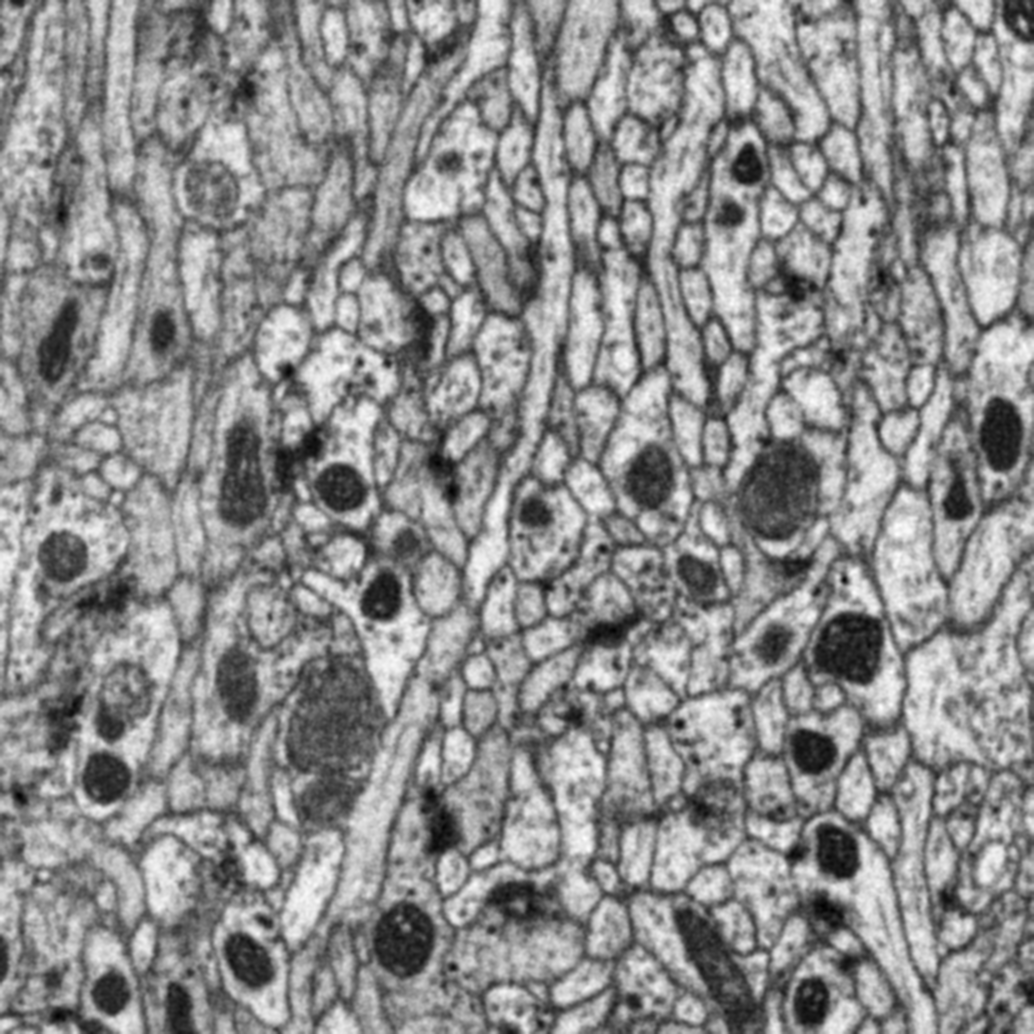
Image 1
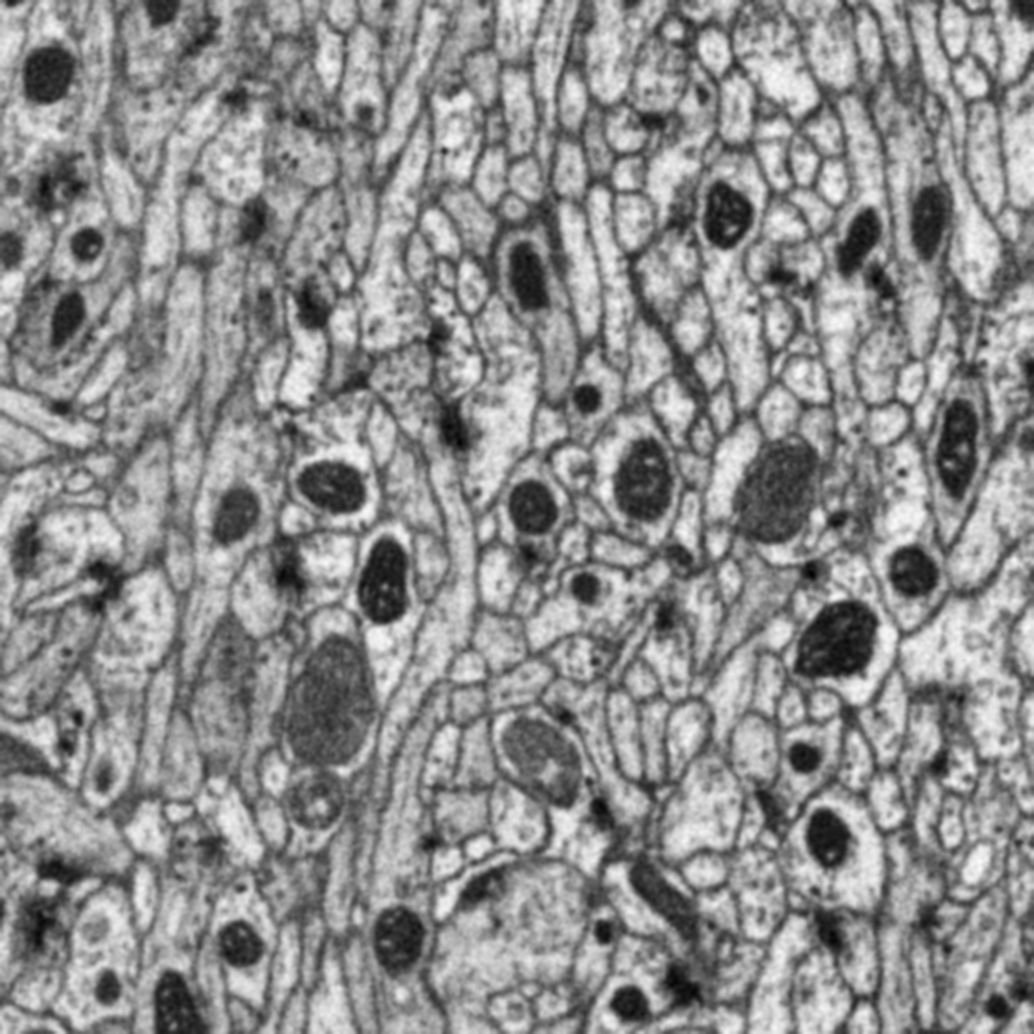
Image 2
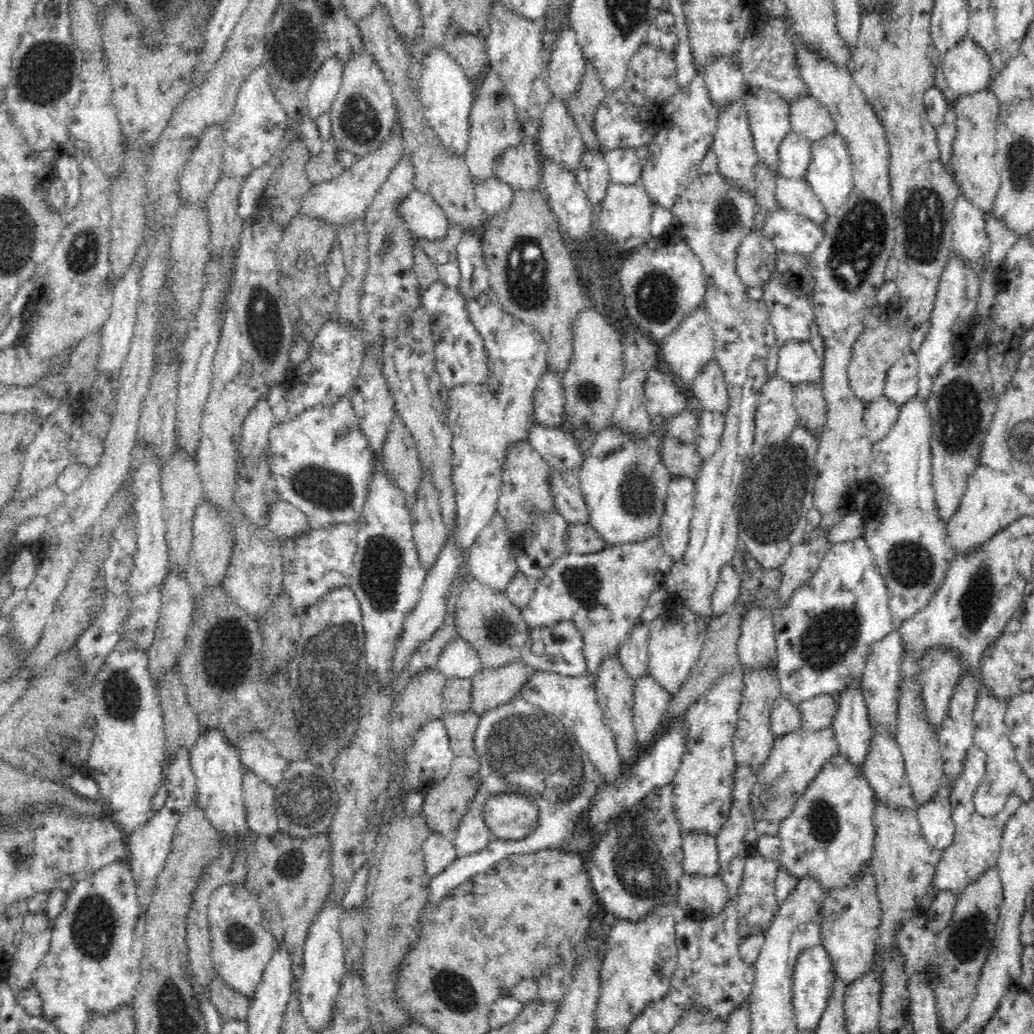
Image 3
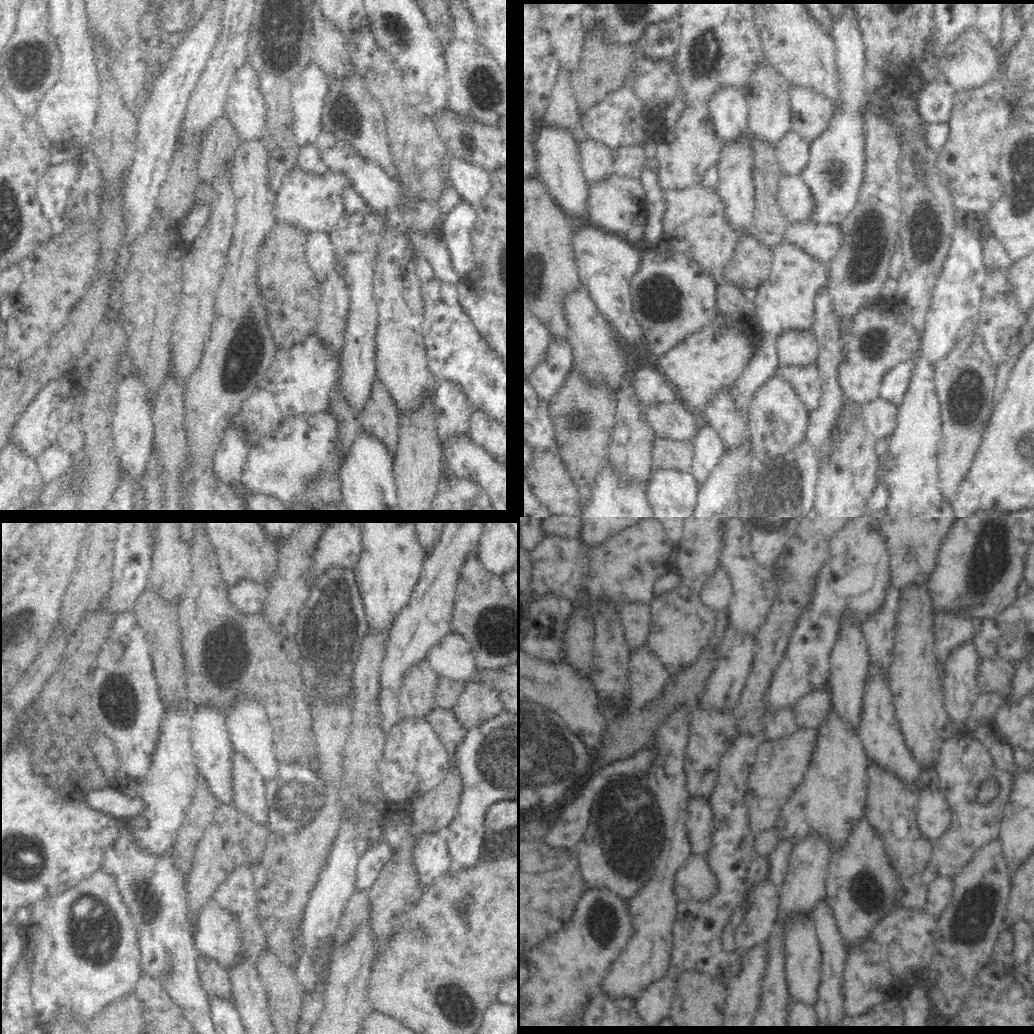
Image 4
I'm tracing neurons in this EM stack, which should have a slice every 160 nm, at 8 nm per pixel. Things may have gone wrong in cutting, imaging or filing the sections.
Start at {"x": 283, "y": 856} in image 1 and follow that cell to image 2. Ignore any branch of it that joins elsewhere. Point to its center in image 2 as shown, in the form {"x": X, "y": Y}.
{"x": 268, "y": 813}

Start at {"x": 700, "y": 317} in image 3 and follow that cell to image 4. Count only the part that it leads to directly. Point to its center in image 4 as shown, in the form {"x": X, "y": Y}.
{"x": 700, "y": 367}

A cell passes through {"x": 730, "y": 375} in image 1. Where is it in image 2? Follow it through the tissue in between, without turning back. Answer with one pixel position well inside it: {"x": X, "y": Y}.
{"x": 721, "y": 409}

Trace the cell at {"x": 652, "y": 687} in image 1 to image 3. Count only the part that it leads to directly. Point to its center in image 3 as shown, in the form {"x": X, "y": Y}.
{"x": 634, "y": 655}

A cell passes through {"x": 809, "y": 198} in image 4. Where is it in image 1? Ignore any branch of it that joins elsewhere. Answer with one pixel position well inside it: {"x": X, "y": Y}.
{"x": 814, "y": 214}

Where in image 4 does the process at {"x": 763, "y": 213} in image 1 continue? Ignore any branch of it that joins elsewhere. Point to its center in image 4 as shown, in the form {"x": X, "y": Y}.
{"x": 822, "y": 242}

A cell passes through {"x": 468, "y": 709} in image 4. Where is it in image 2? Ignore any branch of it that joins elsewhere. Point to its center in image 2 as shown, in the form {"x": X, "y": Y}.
{"x": 522, "y": 686}

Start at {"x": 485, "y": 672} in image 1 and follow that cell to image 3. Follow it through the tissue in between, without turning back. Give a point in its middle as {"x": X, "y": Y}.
{"x": 459, "y": 660}

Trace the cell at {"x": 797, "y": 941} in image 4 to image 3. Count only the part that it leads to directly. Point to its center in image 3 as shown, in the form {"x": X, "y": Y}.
{"x": 812, "y": 982}

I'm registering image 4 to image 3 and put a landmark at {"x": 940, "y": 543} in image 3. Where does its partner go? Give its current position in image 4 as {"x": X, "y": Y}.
{"x": 943, "y": 535}

